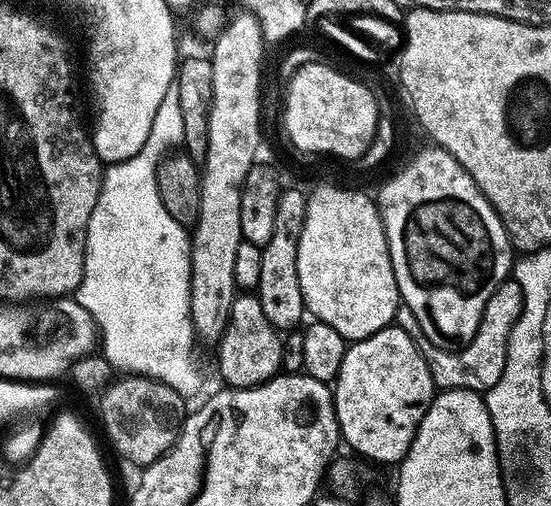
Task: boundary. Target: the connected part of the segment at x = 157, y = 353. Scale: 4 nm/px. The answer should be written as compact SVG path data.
M174 86L166 90L162 106L158 106L158 114L154 114L154 126L150 126L150 138L146 138L146 146L142 146L134 158L104 168L104 181L94 212L90 214L88 237L84 243L84 277L74 293L74 299L91 314L102 341L102 354L112 363L113 369L120 371L121 368L124 374L161 380L180 396L191 398L200 388L200 376L192 365L192 245L185 225L166 214L156 181L156 171L161 161L184 143L182 109L178 103L178 90Z

